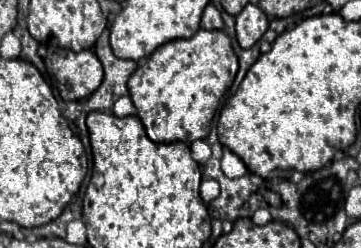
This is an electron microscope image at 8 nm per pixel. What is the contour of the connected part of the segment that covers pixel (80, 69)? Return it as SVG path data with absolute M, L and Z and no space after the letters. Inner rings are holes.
M54 48L44 58L46 70L56 82L62 100L88 98L102 82L102 66L92 50L72 52Z

